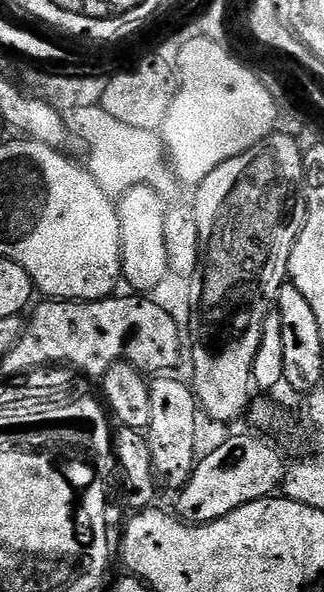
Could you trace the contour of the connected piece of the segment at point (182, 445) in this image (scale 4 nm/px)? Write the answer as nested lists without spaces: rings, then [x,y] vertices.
[[[156,375],[148,381],[150,391],[150,423],[146,430],[148,450],[152,456],[152,475],[161,490],[173,489],[179,491],[190,479],[196,468],[198,452],[196,453],[196,413],[198,417],[198,402],[192,386],[187,380],[179,381],[176,375]]]

